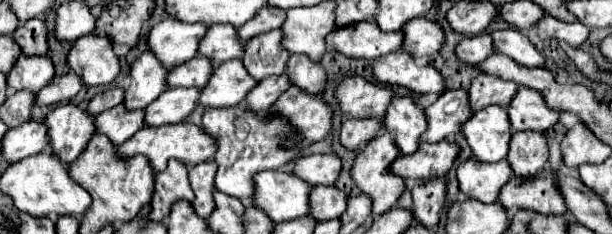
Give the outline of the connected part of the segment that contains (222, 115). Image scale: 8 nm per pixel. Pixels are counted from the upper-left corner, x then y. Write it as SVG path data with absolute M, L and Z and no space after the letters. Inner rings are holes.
M242 105L226 107L226 109L206 109L202 117L202 129L214 137L216 149L216 189L240 199L244 205L250 203L254 193L254 175L266 169L278 169L292 161L302 145L302 137L292 129L284 119L274 117L270 121L264 115L256 115Z

